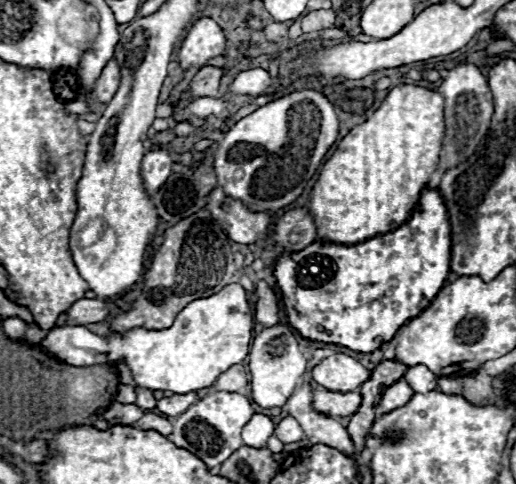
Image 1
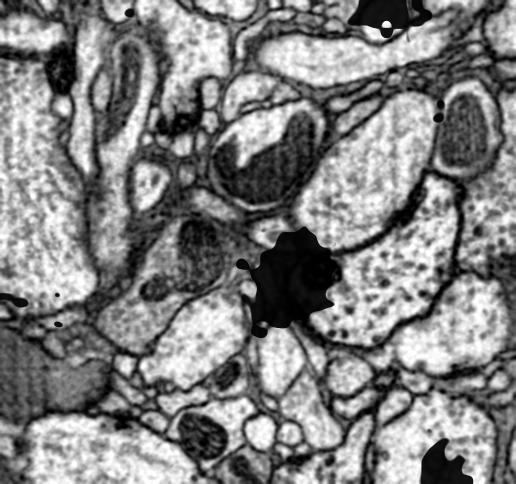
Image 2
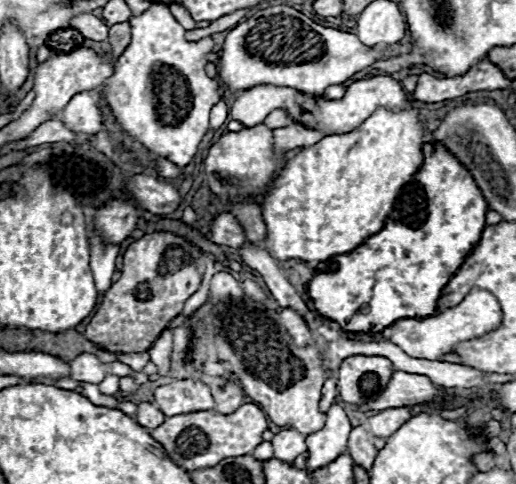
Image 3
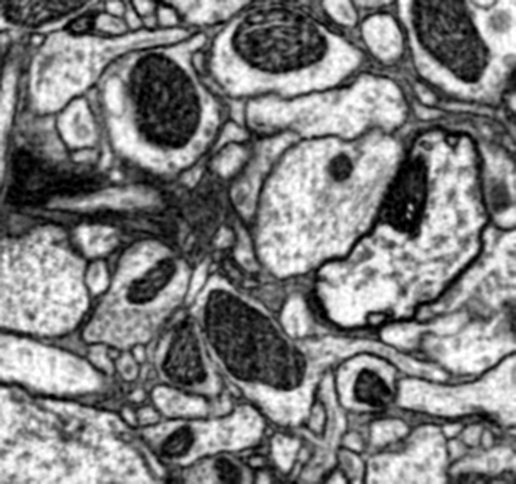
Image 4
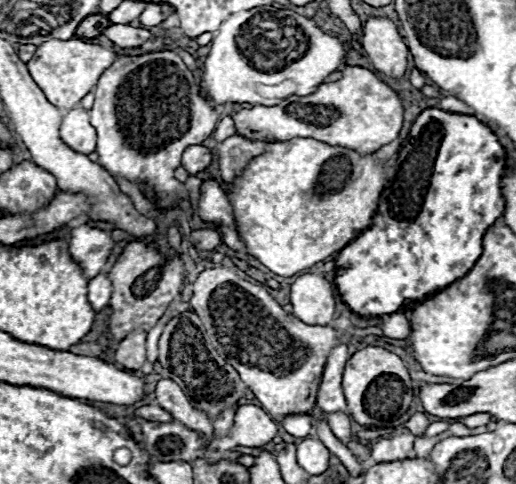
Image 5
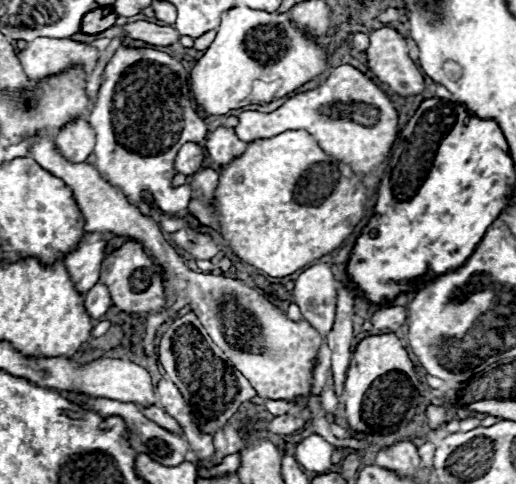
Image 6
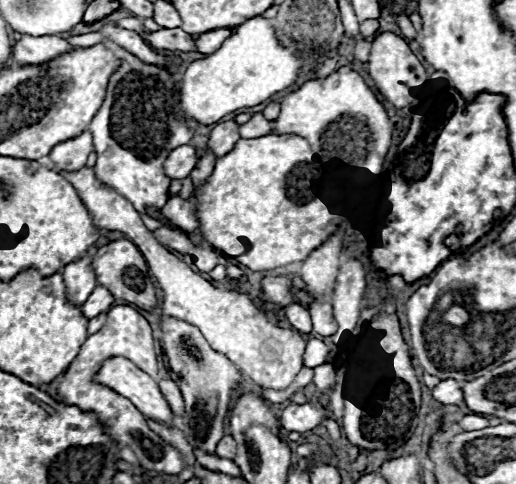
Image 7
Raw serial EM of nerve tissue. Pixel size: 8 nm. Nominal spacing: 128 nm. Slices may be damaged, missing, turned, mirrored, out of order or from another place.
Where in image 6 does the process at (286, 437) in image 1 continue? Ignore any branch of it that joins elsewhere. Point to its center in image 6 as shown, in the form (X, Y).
(295, 478)

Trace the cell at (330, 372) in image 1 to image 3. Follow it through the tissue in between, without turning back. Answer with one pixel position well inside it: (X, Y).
(359, 379)

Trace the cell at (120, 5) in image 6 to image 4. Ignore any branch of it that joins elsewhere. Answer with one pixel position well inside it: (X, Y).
(116, 7)

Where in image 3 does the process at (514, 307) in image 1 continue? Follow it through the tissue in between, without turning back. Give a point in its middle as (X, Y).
(480, 313)

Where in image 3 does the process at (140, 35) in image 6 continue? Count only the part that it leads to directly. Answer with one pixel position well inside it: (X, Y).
(92, 28)

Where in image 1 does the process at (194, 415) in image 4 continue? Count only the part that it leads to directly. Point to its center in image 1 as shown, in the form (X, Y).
(172, 407)

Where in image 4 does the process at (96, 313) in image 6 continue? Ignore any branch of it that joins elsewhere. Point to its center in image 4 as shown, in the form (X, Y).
(97, 280)

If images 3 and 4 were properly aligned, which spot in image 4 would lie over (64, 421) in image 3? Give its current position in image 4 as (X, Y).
(64, 426)

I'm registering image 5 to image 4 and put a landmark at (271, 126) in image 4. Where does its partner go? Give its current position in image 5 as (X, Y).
(267, 127)

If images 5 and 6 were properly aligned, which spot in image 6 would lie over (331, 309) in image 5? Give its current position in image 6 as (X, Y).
(331, 309)

